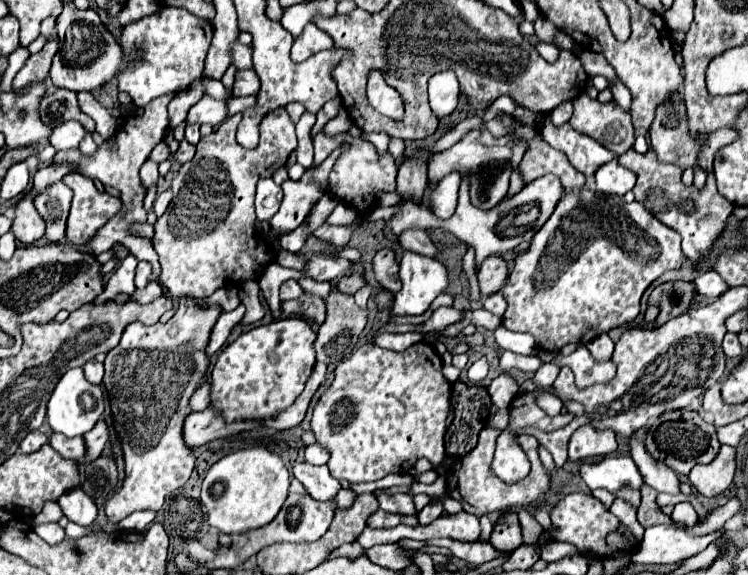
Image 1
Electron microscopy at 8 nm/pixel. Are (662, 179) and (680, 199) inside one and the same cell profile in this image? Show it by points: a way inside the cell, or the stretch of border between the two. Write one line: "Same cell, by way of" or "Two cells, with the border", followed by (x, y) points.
Same cell, by way of (674, 190)

